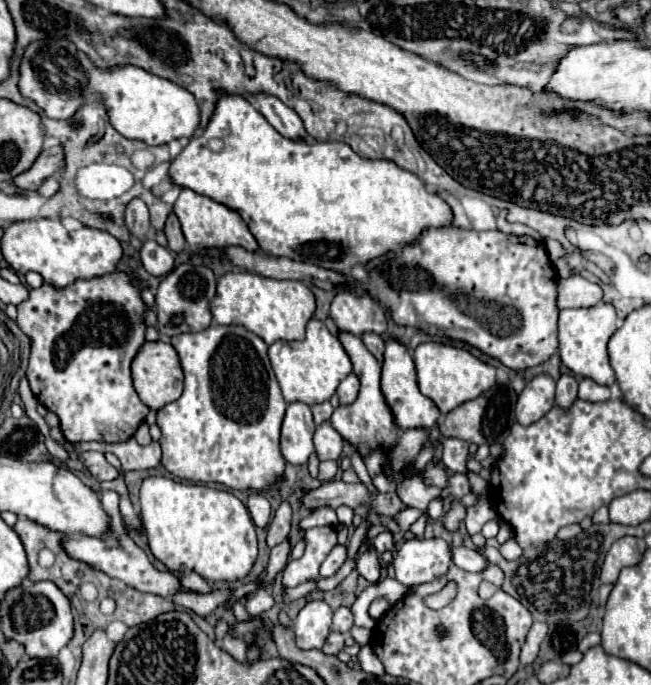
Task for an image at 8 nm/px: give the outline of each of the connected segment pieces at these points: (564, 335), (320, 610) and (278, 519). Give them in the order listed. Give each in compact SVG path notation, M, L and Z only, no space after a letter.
M599 302L593 308L561 310L559 314L559 354L563 364L581 378L591 378L597 384L611 386L615 382L615 372L609 364L607 342L617 330L617 314L611 304Z
M319 600L307 602L305 608L299 612L293 632L297 638L297 648L301 650L311 650L311 648L323 648L327 636L329 636L329 626L333 622L333 610Z
M283 502L283 504L277 508L273 520L269 522L267 546L273 548L273 546L281 544L283 540L287 540L289 532L291 532L291 506L289 506L289 502Z

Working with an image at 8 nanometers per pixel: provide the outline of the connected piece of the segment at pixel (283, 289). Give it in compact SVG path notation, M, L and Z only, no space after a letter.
M227 272L217 284L217 296L211 302L211 312L217 324L239 324L263 338L269 346L277 340L305 338L305 326L315 314L315 296L299 280L257 278L257 274Z

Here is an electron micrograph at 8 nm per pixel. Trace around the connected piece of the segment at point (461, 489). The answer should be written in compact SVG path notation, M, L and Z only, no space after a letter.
M455 474L453 478L449 478L449 484L447 488L443 490L443 496L455 496L455 498L463 498L465 494L471 492L471 484L469 484L469 478L465 474Z

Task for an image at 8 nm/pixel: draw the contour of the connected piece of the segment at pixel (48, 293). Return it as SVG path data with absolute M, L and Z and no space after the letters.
M113 272L113 274L101 276L101 278L93 278L93 280L77 280L75 284L71 284L67 288L55 288L51 284L43 284L37 290L29 290L29 300L17 306L17 312L19 312L17 324L31 338L31 356L29 356L29 366L27 366L27 378L29 378L31 390L33 390L35 398L41 404L47 406L47 410L51 410L51 412L55 412L59 416L63 436L71 444L91 442L91 440L97 440L97 442L125 442L137 432L139 424L149 414L149 408L139 400L139 396L137 396L137 392L133 388L133 382L131 382L131 360L137 354L137 350L141 348L141 344L145 342L143 310L145 310L145 306L143 306L143 300L139 296L139 288L133 286L133 280L127 274L121 274L121 272Z

